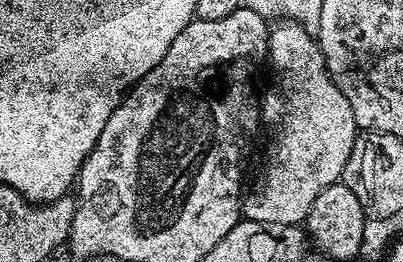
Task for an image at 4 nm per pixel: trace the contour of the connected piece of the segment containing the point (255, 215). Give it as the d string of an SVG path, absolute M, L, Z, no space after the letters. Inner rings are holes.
M281 20L270 29L267 62L268 65L273 65L274 68L281 73L281 86L271 87L260 99L261 121L267 127L267 130L269 126L270 132L273 133L273 143L269 146L269 159L265 162L265 175L261 178L261 187L259 187L250 198L248 195L248 197L244 199L243 214L244 217L251 222L274 222L275 224L295 226L304 223L305 218L309 215L311 204L315 204L319 192L323 192L328 186L338 185L343 168L351 156L351 148L353 147L353 141L356 140L359 133L359 127L355 120L355 112L351 112L351 104L347 104L347 96L343 96L343 92L339 92L339 88L333 82L332 76L330 76L328 70L325 69L325 57L321 54L320 45L315 41L314 35L307 33L302 26Z

